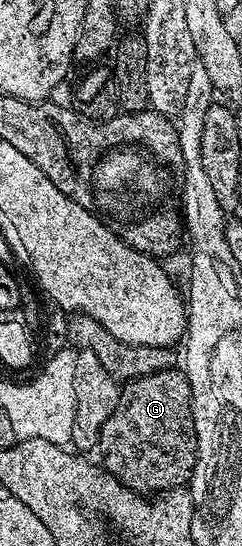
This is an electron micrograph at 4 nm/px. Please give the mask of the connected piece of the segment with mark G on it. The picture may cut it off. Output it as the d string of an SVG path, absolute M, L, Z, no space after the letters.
M185 370L178 371L154 371L141 375L139 379L131 379L121 388L119 393L119 403L116 405L115 411L108 421L105 421L103 431L100 433L98 447L102 451L101 466L107 475L114 475L118 480L128 487L134 488L139 493L165 493L174 490L175 487L186 487L189 484L194 466L198 460L198 434L196 433L196 425L192 417L192 385L188 381Z

